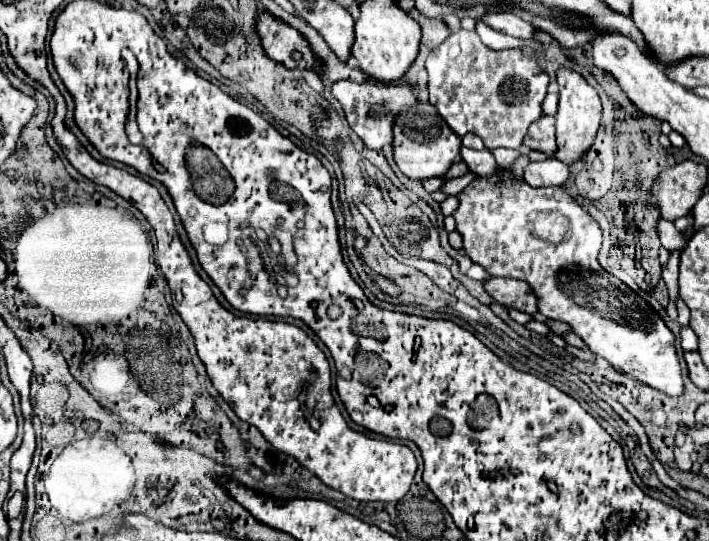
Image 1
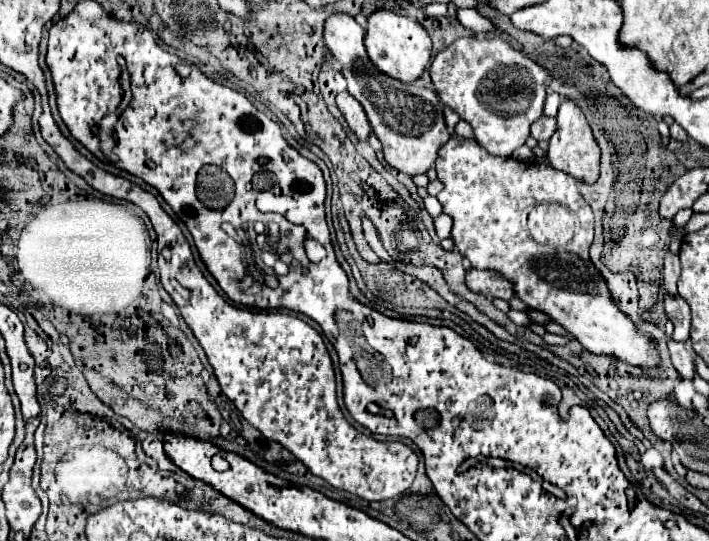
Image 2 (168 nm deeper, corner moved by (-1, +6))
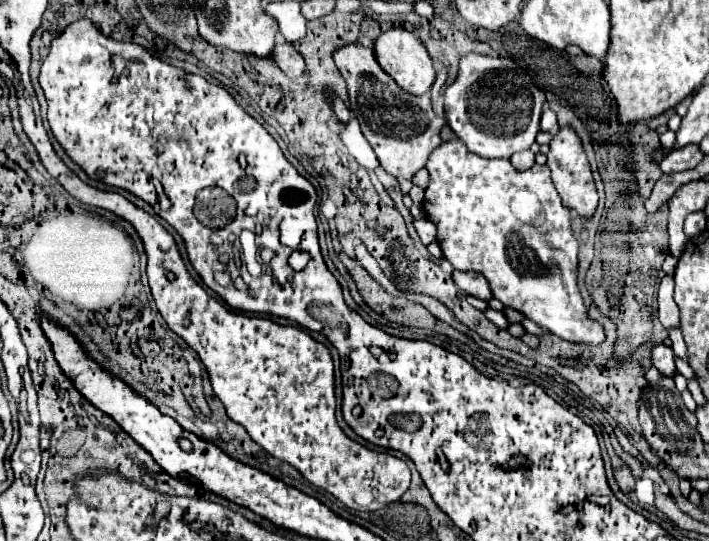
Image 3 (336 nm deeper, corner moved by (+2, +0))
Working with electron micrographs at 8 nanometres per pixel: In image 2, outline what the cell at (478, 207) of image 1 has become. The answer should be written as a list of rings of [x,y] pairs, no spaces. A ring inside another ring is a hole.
[[[455,133],[447,145],[439,149],[435,169],[437,179],[445,185],[437,199],[443,205],[443,213],[453,217],[451,239],[475,269],[493,269],[507,277],[515,285],[521,301],[563,325],[591,353],[617,357],[643,371],[659,367],[657,341],[639,331],[615,305],[605,277],[591,263],[589,247],[595,233],[593,211],[569,173],[535,167],[535,163],[523,163],[513,157],[503,159],[489,155],[477,141],[463,139]],[[535,201],[559,201],[559,205],[567,205],[567,209],[579,217],[579,233],[575,233],[567,245],[559,245],[559,249],[535,245],[531,233],[527,233],[527,213],[535,209]]]

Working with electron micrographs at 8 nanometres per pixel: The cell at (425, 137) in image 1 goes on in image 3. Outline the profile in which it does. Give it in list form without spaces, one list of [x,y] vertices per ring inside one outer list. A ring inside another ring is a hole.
[[[358,43],[348,45],[336,51],[334,57],[342,77],[348,83],[352,111],[380,165],[396,179],[412,179],[412,175],[426,165],[430,153],[442,143],[440,129],[444,125],[444,119],[434,113],[430,97],[404,93],[396,85],[396,81],[390,79],[390,75],[382,71],[382,67],[378,67],[378,61],[370,47]]]

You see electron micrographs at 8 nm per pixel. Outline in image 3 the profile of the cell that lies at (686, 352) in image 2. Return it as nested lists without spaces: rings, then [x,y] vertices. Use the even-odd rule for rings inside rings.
[[[664,343],[652,347],[652,353],[650,353],[650,359],[652,359],[652,365],[666,377],[672,377],[676,373],[676,367],[674,367],[674,351],[670,347],[666,347]]]

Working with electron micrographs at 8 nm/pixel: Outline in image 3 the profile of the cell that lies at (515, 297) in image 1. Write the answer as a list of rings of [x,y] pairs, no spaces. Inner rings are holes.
[[[452,271],[452,279],[458,285],[460,291],[464,291],[466,295],[478,297],[482,301],[490,301],[492,293],[490,293],[490,285],[484,279],[484,275],[480,273],[472,273],[472,271]]]

